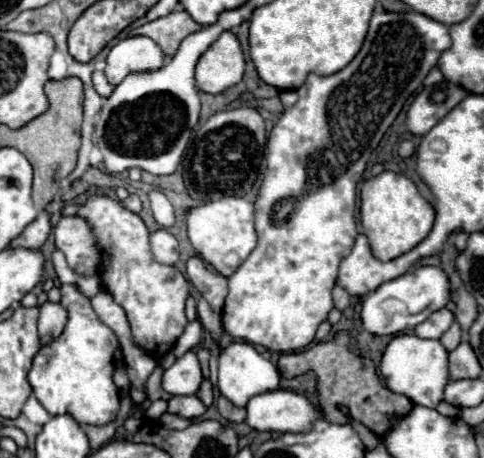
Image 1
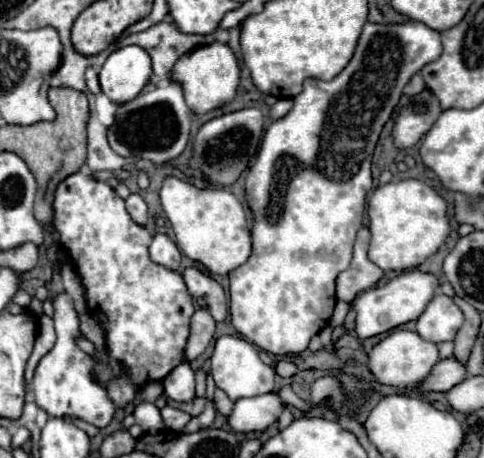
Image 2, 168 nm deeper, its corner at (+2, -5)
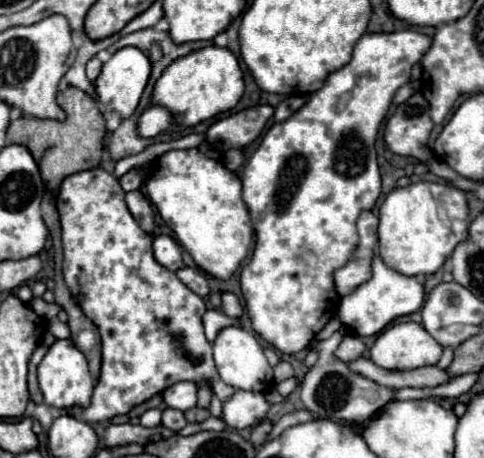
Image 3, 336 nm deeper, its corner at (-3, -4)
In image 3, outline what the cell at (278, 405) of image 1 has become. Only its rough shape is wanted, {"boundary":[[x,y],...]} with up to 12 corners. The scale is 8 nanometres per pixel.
{"boundary":[[234,391],[222,403],[222,419],[246,429],[266,419],[264,393]]}

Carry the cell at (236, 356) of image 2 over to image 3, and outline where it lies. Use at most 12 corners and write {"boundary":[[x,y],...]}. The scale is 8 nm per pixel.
{"boundary":[[242,327],[214,341],[220,379],[264,393],[274,381],[262,345]]}

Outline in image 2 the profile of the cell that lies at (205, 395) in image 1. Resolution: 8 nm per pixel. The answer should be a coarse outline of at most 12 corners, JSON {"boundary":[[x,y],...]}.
{"boundary":[[193,398],[179,404],[191,416],[199,416],[205,410],[207,398]]}

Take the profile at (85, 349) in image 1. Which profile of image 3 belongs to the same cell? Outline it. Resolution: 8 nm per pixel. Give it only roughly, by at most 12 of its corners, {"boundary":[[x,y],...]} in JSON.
{"boundary":[[70,339],[38,365],[44,403],[86,407],[94,381]]}

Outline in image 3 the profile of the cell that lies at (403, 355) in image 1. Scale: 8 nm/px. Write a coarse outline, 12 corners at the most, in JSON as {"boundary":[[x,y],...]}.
{"boundary":[[420,323],[384,329],[370,359],[384,369],[436,365],[442,347]]}

